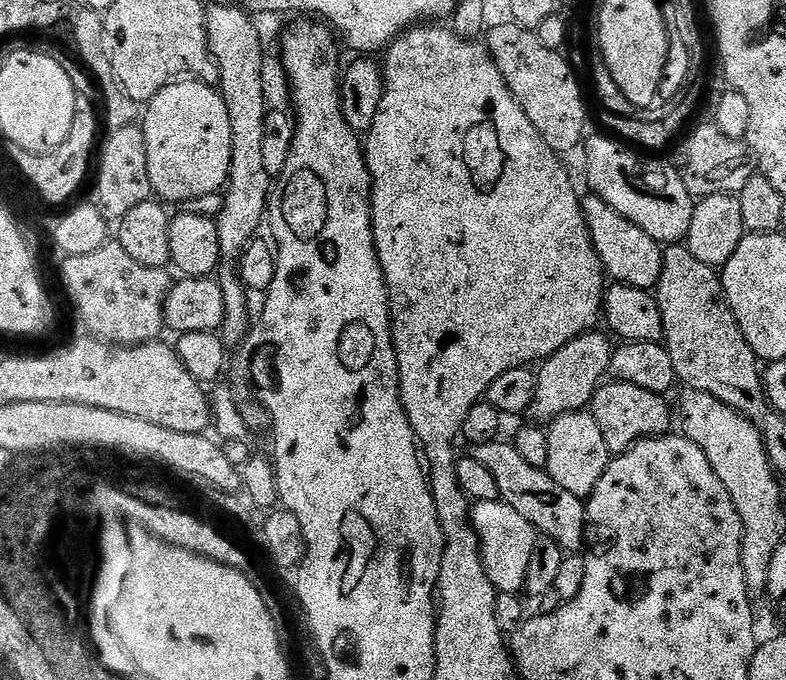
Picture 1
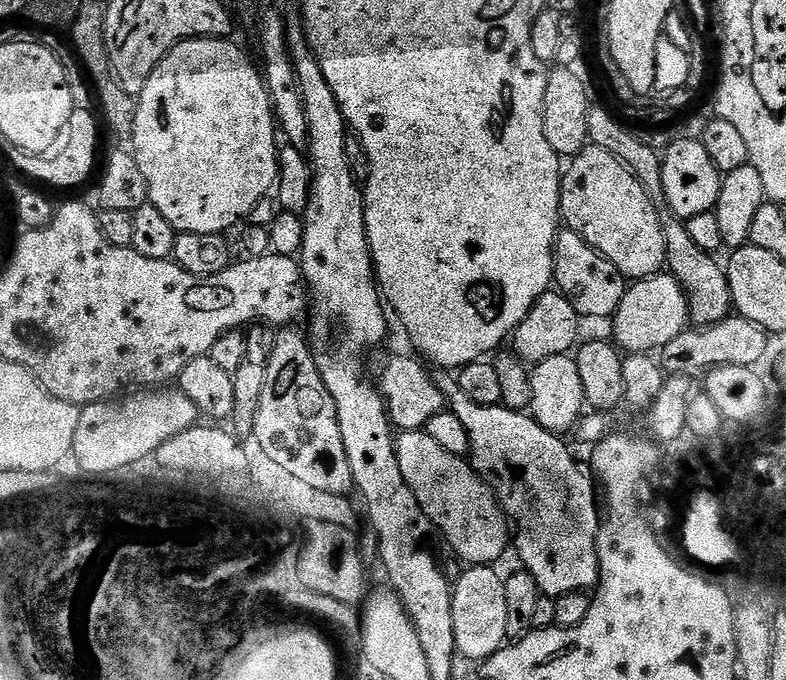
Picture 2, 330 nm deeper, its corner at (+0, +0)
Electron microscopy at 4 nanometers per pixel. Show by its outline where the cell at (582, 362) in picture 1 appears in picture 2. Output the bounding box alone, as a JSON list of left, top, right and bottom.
[611,274,689,354]

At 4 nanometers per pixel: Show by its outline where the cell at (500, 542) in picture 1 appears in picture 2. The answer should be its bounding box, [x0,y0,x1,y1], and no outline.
[396,430,510,566]

